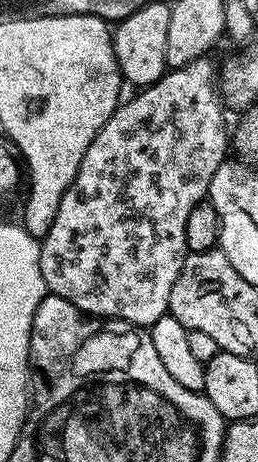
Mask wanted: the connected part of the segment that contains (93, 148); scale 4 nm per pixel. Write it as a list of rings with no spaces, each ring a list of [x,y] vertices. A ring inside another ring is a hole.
[[[208,56],[196,58],[190,64],[169,69],[155,84],[133,93],[136,95],[129,102],[128,99],[121,101],[110,120],[106,120],[106,124],[98,132],[98,136],[94,136],[90,148],[86,148],[86,156],[82,156],[78,176],[58,204],[58,216],[54,216],[50,232],[44,235],[40,243],[42,276],[51,293],[62,296],[62,300],[70,300],[70,304],[74,304],[84,314],[97,318],[121,318],[124,322],[133,322],[135,326],[151,328],[161,316],[168,313],[170,288],[174,288],[174,280],[178,280],[178,272],[182,272],[182,264],[189,253],[186,220],[190,220],[190,212],[194,212],[194,208],[208,198],[210,180],[214,180],[214,172],[218,172],[218,168],[230,154],[230,126],[224,123],[226,110],[218,89],[218,66],[210,59]]]

